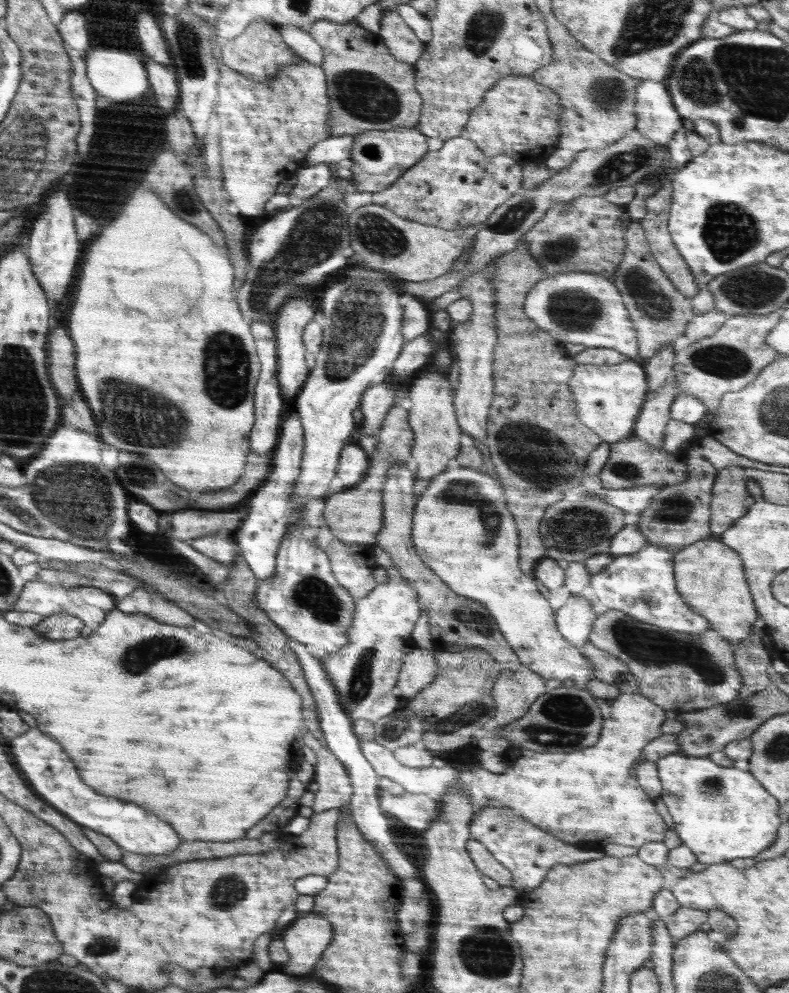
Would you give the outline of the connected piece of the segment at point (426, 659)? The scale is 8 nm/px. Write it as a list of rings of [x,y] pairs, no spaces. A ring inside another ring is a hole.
[[[416,647],[406,655],[394,686],[394,696],[405,696],[411,700],[414,695],[426,688],[436,678],[438,649],[426,650]]]

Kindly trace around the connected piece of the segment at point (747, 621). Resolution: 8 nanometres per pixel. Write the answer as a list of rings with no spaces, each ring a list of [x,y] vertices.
[[[714,536],[680,550],[674,554],[673,562],[676,590],[682,600],[706,618],[710,630],[716,630],[724,640],[728,640],[735,651],[740,642],[752,634],[752,624],[758,618],[740,556]]]

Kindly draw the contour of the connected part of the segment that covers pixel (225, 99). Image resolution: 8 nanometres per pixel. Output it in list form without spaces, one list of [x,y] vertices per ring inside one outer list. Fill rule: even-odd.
[[[299,58],[296,65],[286,65],[276,72],[276,78],[266,84],[270,92],[262,92],[260,84],[248,80],[244,74],[230,70],[219,62],[218,72],[218,104],[213,108],[213,114],[220,122],[220,156],[222,164],[222,182],[224,189],[230,195],[229,203],[238,207],[242,218],[256,218],[266,214],[264,206],[276,193],[278,184],[295,176],[304,163],[306,152],[321,140],[330,136],[328,128],[328,84],[325,72],[320,65]]]

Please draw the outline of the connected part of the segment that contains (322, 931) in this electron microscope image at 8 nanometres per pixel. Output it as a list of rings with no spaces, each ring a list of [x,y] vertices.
[[[308,913],[304,918],[294,919],[288,925],[288,929],[282,934],[282,942],[285,944],[286,951],[292,960],[288,960],[280,972],[290,976],[309,976],[308,972],[314,968],[314,964],[322,958],[322,952],[328,948],[328,944],[334,938],[334,928],[324,916],[318,913]]]

